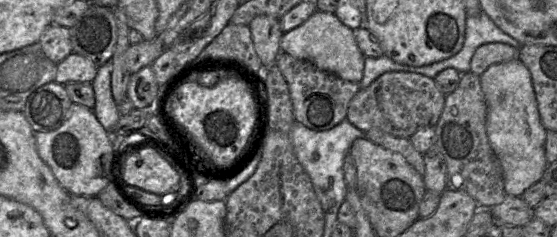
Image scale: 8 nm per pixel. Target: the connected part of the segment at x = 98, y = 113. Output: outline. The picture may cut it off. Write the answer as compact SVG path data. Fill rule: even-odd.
M112 61L99 67L98 73L92 82L95 92L95 106L93 112L100 124L111 135L117 130L117 123L120 118L117 104L112 95L113 65Z

